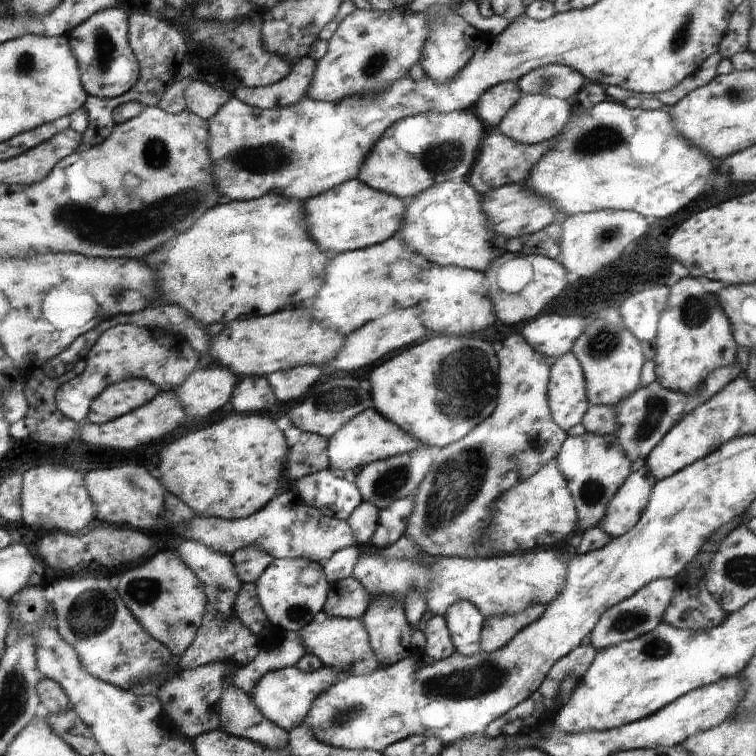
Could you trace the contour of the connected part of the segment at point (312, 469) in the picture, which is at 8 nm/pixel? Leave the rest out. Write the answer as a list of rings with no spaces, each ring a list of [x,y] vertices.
[[[301,432],[298,442],[290,449],[289,465],[286,468],[287,484],[291,491],[294,483],[302,477],[329,468],[328,448],[328,439],[322,435]]]

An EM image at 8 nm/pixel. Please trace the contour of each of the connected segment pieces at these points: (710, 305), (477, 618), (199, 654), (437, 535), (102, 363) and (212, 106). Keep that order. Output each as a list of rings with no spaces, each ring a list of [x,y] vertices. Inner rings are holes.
[[[700,277],[682,278],[670,287],[666,308],[657,328],[657,353],[654,355],[656,381],[668,390],[692,394],[700,390],[710,373],[734,364],[736,342],[732,323],[722,310],[717,294],[727,284]]]
[[[468,600],[455,602],[443,617],[458,654],[472,656],[480,652],[486,618],[474,603]]]
[[[208,606],[204,624],[198,629],[196,640],[181,657],[176,659],[176,662],[180,670],[200,668],[200,666],[208,666],[223,660],[235,661],[238,664],[248,664],[260,652],[260,645],[260,638],[238,618],[236,610],[230,610],[230,613],[226,616],[220,610]]]
[[[516,332],[516,334],[508,334],[502,342],[502,349],[498,352],[498,360],[500,360],[500,394],[498,395],[496,410],[494,410],[486,420],[483,420],[480,425],[477,425],[468,436],[462,438],[461,441],[453,442],[444,448],[437,448],[435,450],[433,466],[429,470],[428,476],[426,476],[425,480],[421,482],[420,488],[416,490],[416,508],[413,510],[413,514],[410,517],[408,528],[405,530],[405,536],[413,539],[413,541],[420,547],[421,552],[429,559],[439,557],[458,557],[468,560],[484,560],[485,558],[492,557],[495,553],[494,548],[489,544],[489,534],[487,531],[493,524],[495,505],[497,504],[497,501],[500,501],[501,497],[505,493],[508,493],[510,489],[513,489],[519,482],[528,480],[528,478],[532,477],[533,474],[536,474],[542,466],[553,461],[560,452],[561,446],[564,444],[566,437],[570,435],[554,422],[549,409],[547,386],[549,383],[551,360],[547,359],[541,351],[538,351],[523,335],[518,334],[518,332]]]
[[[117,324],[109,327],[96,339],[87,354],[83,372],[68,380],[58,388],[55,394],[56,408],[66,418],[81,423],[92,412],[93,402],[105,389],[114,383],[131,378],[149,379],[156,383],[160,391],[177,389],[185,380],[198,370],[204,355],[182,336],[158,329],[146,329],[134,324]]]
[[[201,80],[189,83],[184,90],[184,102],[187,109],[204,120],[214,116],[232,96],[225,89],[215,89]]]

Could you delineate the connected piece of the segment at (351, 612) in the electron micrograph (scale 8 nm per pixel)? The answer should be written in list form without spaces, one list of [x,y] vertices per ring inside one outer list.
[[[344,578],[330,587],[329,600],[322,610],[328,617],[361,619],[368,612],[372,595],[358,579]]]

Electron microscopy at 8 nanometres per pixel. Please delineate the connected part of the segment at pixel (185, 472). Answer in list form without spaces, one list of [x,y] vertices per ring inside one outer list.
[[[230,414],[162,448],[157,466],[166,488],[198,510],[196,516],[236,520],[257,513],[280,492],[288,444],[272,416]]]

